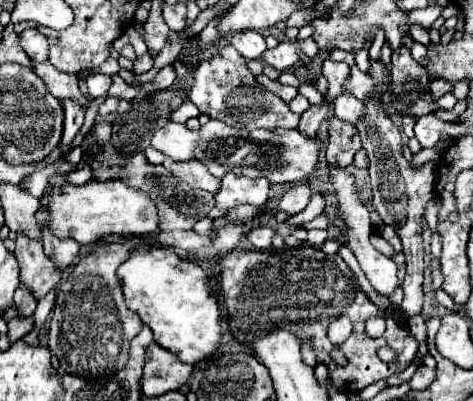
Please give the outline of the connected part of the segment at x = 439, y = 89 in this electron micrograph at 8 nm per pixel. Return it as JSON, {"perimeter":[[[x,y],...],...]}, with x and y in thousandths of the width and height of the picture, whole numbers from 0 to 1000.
{"perimeter":[[[926,197],[907,212],[907,222],[915,237],[918,252],[922,252],[941,234],[941,227],[956,232],[960,224],[960,212],[939,202],[937,197]]]}

